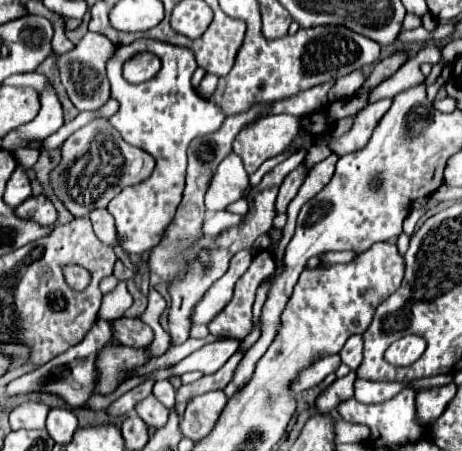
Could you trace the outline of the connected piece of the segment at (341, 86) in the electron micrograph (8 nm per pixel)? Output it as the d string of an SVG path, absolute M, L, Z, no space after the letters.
M352 71L350 75L340 77L332 85L332 89L328 91L328 99L338 101L338 99L344 99L344 97L350 97L350 93L356 93L356 89L362 87L362 81L364 81L364 77L362 77L360 71Z

